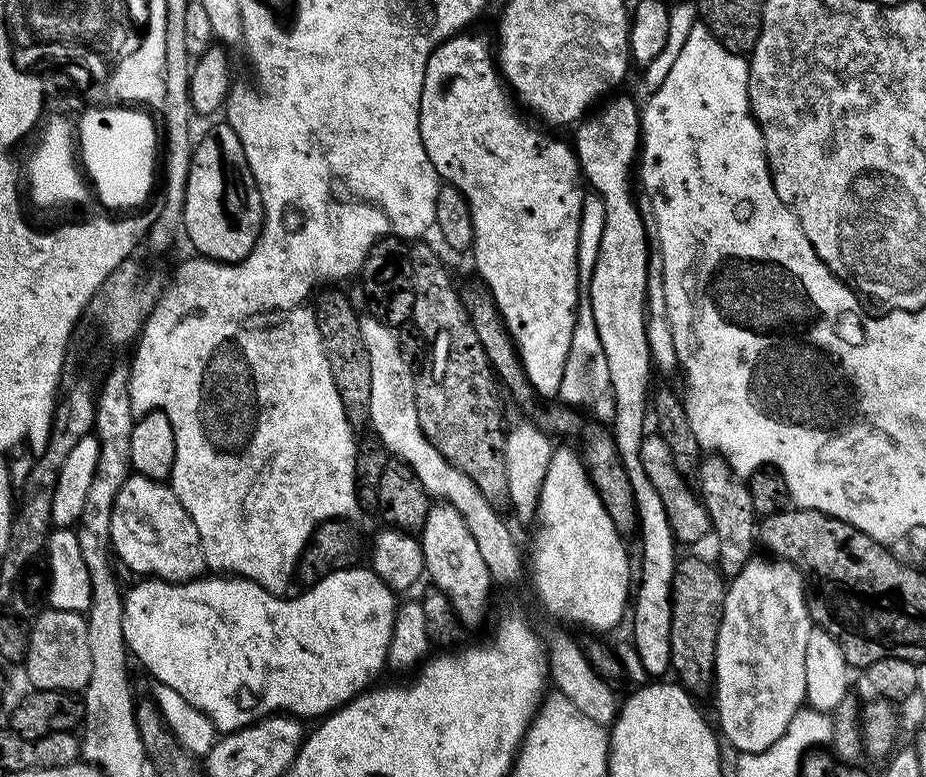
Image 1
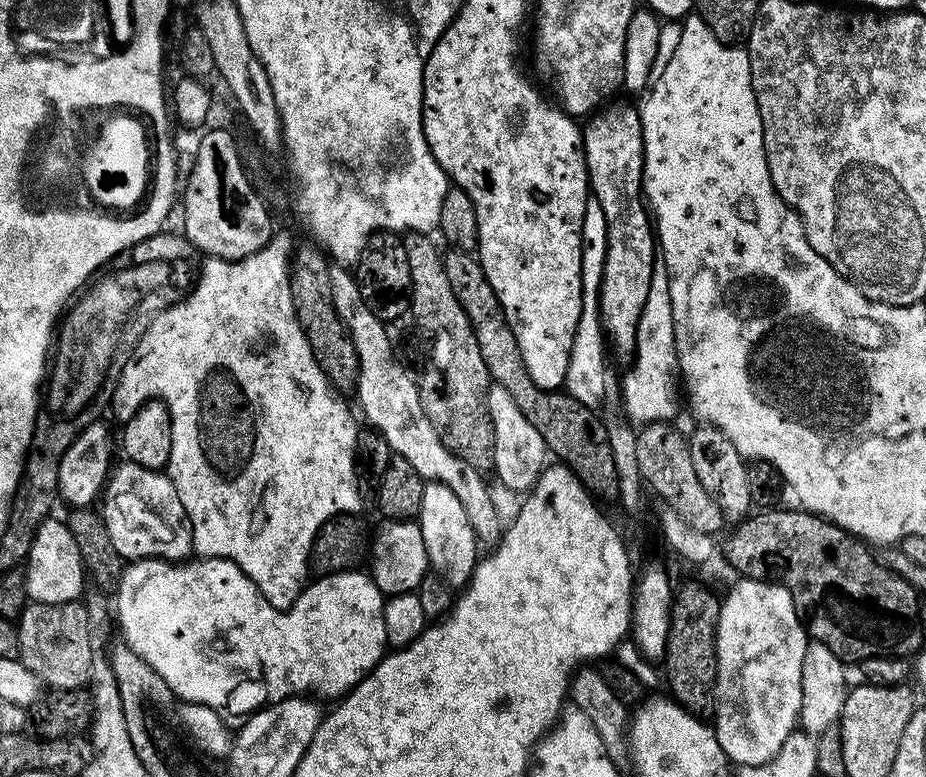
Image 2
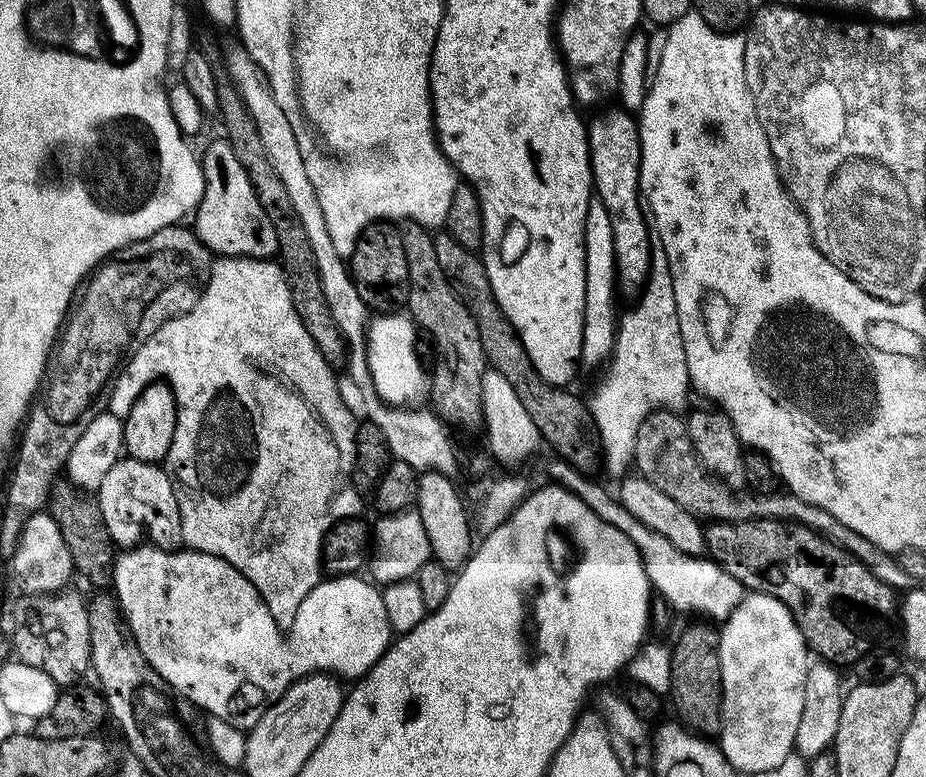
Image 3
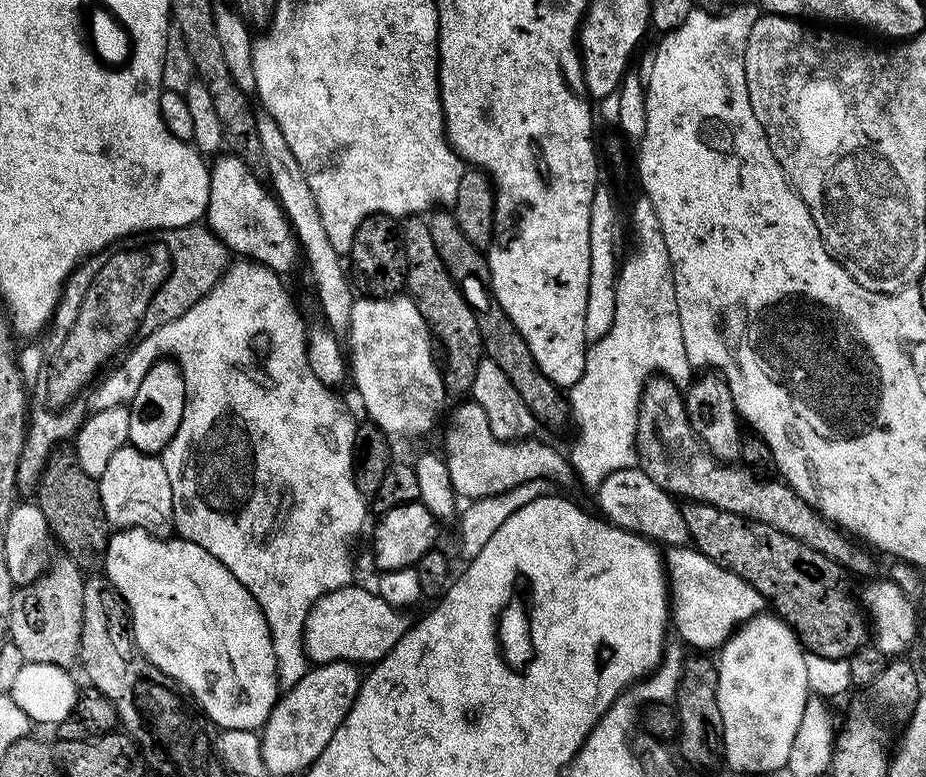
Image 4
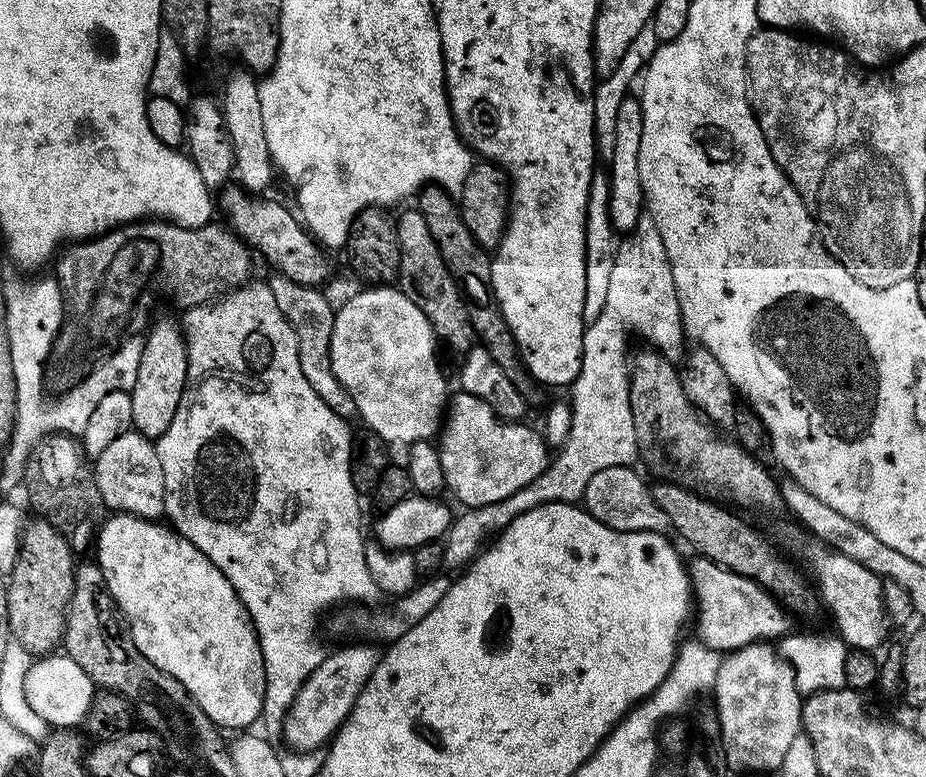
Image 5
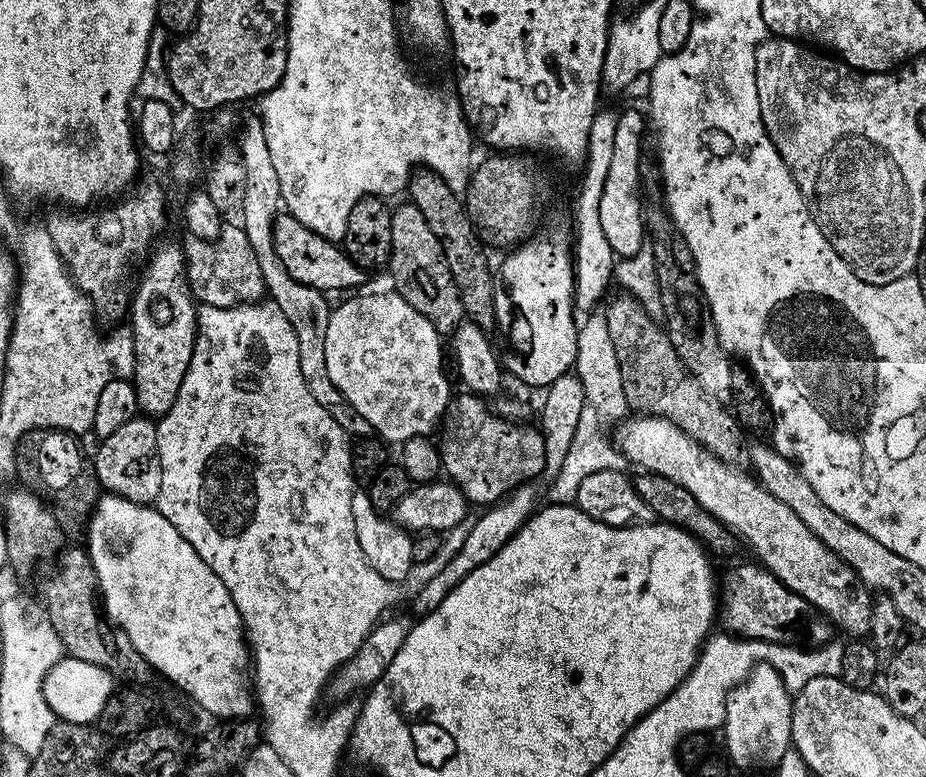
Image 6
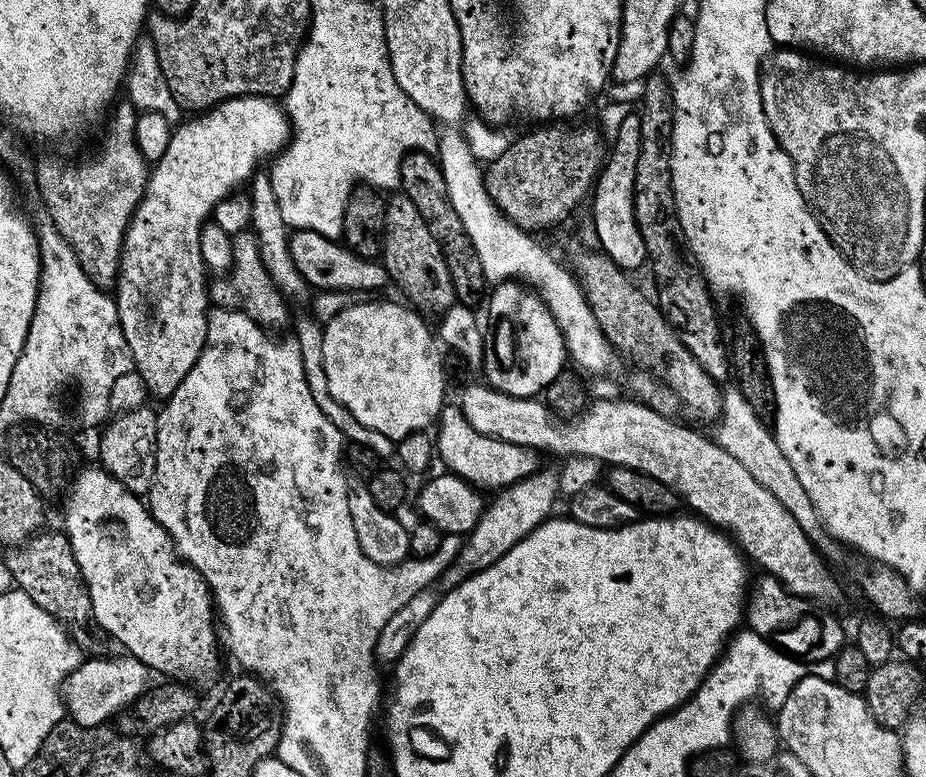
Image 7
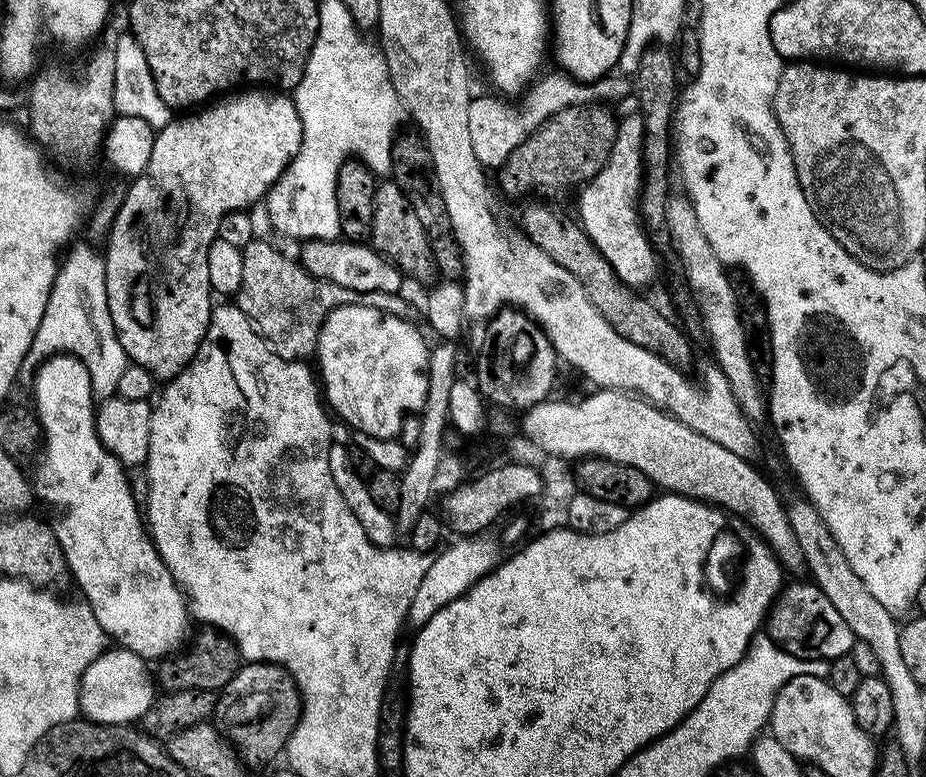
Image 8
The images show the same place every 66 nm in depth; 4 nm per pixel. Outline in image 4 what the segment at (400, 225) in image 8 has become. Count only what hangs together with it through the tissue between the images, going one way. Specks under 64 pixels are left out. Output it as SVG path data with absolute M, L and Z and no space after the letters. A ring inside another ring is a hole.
M419 215L407 217L400 228L400 239L404 241L406 262L408 263L408 273L406 274L407 295L418 306L422 318L427 322L431 335L438 341L439 347L440 344L444 347L442 375L445 389L447 389L449 393L467 393L472 387L474 370L482 358L482 338L478 334L476 313L472 311L471 306L466 302L466 298L460 292L457 281L450 278L450 274L446 270L442 258L438 258L438 250L434 246L434 238L430 238L427 219L421 218Z

